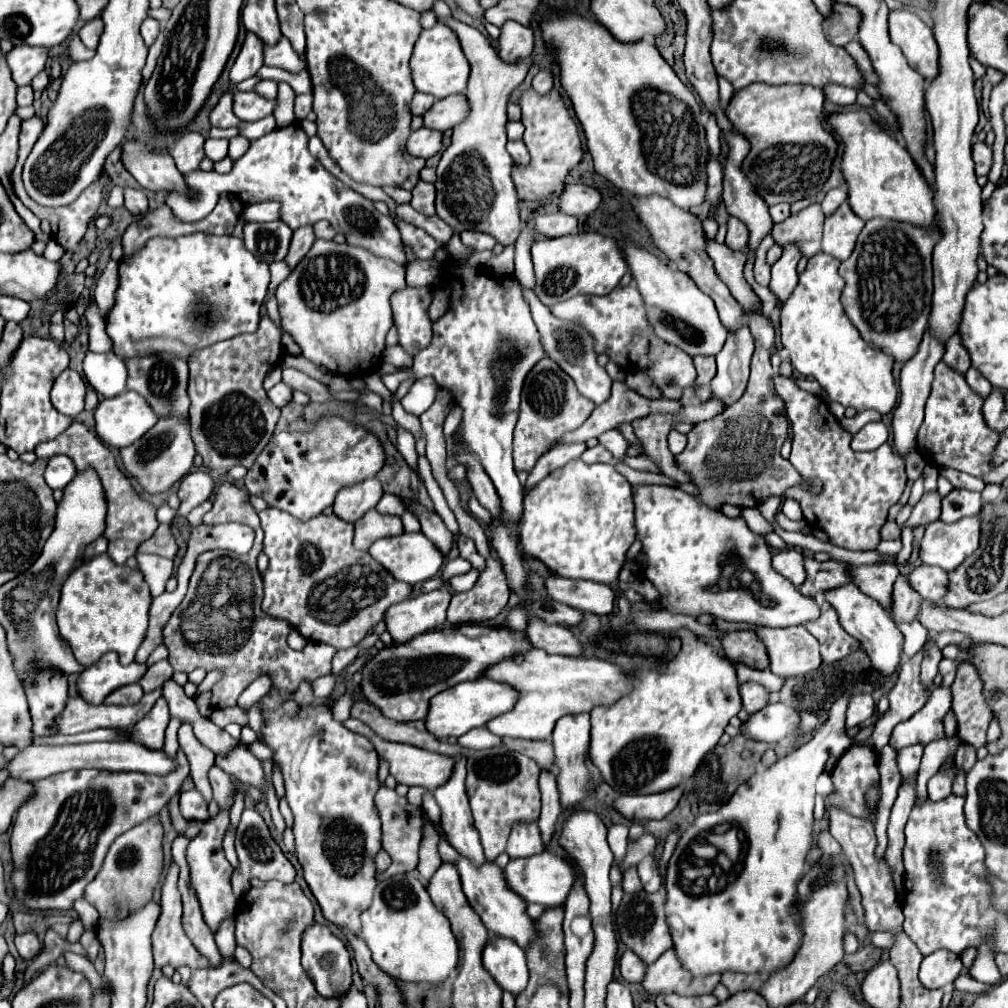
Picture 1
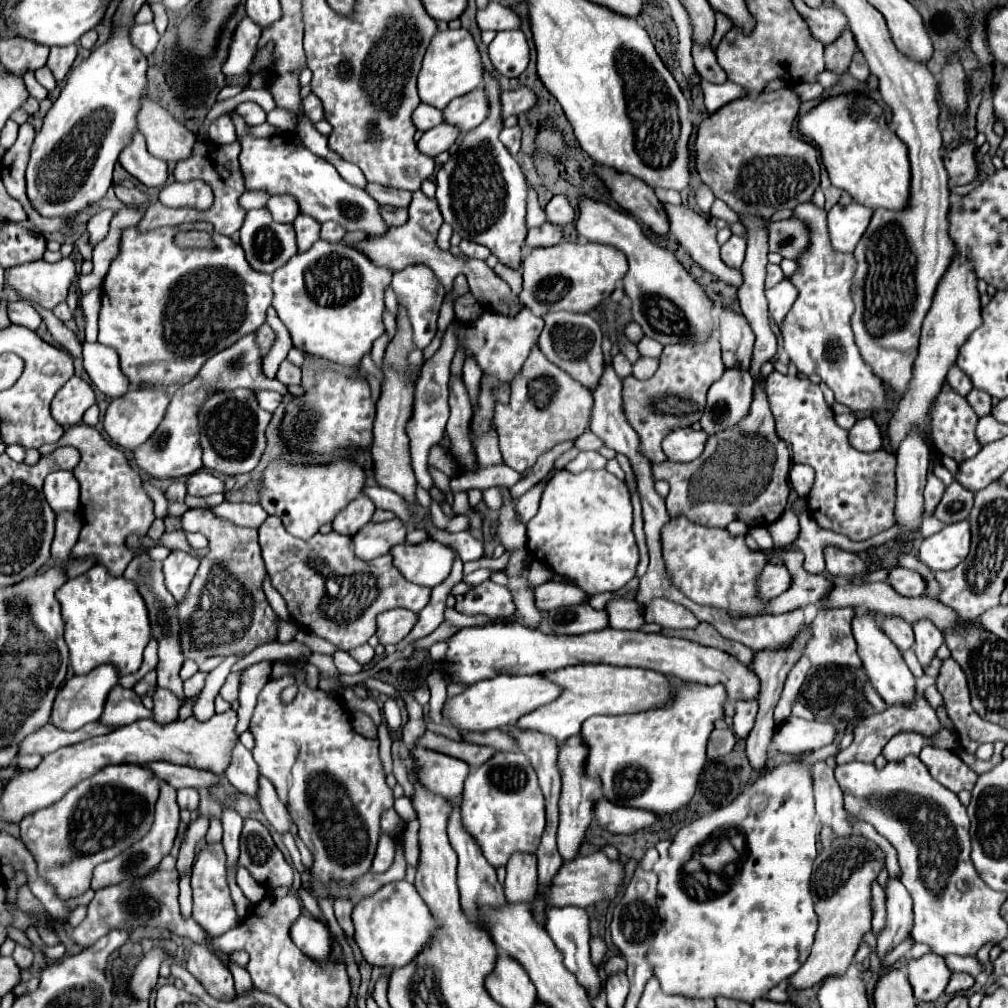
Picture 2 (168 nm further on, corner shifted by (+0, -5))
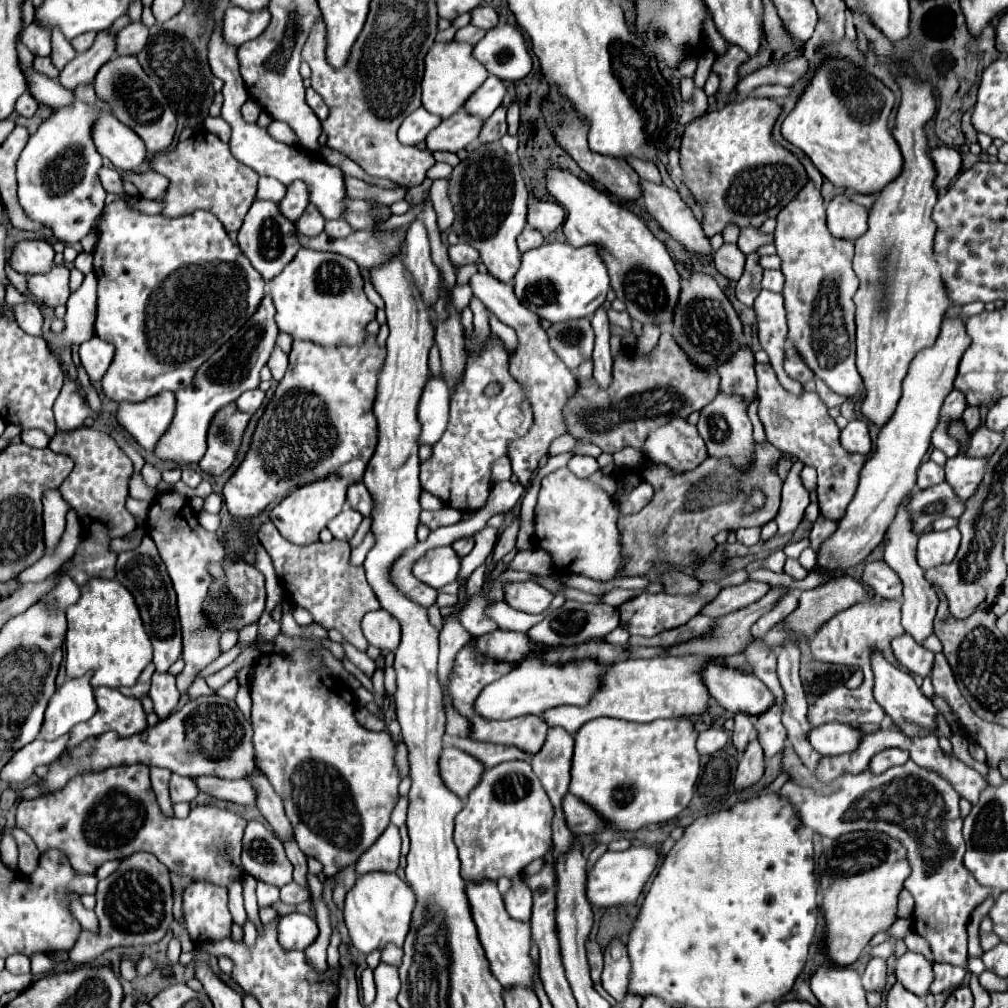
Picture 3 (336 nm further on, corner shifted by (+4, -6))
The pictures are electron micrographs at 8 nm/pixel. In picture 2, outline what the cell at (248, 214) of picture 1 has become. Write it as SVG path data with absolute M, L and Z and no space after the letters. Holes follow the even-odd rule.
M281 194L281 196L273 196L269 202L267 202L267 208L269 212L273 214L273 218L277 222L293 222L299 214L299 206L297 206L297 200L289 194Z

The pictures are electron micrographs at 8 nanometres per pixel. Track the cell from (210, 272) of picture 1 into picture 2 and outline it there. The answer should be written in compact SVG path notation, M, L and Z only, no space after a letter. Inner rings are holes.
M267 208L249 210L241 228L241 246L233 244L229 236L213 232L209 222L187 222L179 226L163 226L149 232L139 232L137 226L125 228L121 234L119 254L111 262L101 286L101 312L99 312L99 342L113 346L121 360L121 372L129 384L139 386L169 386L187 384L213 354L235 344L241 336L255 332L267 316L267 308L273 300L271 272L283 266L291 256L297 254L295 230L291 224L275 222ZM197 228L213 234L215 250L183 250L175 246L173 238L179 230Z

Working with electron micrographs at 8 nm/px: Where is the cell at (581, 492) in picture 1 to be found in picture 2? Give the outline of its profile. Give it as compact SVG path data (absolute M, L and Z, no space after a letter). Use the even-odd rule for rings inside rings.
M557 470L545 484L539 512L527 524L527 548L535 560L545 562L555 574L573 580L585 594L599 594L607 590L617 592L635 578L639 564L639 550L631 530L631 514L633 510L625 482L617 480L607 470L585 470L581 474Z

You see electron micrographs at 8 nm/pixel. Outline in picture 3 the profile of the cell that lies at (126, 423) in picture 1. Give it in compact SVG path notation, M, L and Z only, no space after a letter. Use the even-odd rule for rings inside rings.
M161 391L145 401L121 401L117 407L117 423L147 451L155 447L169 427L175 413L175 395Z

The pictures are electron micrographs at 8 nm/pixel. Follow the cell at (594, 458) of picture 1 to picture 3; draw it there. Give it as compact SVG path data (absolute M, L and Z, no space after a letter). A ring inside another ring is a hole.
M573 455L567 469L571 473L575 473L577 477L591 477L593 473L599 471L599 463L597 463L597 459L593 459L589 455Z

